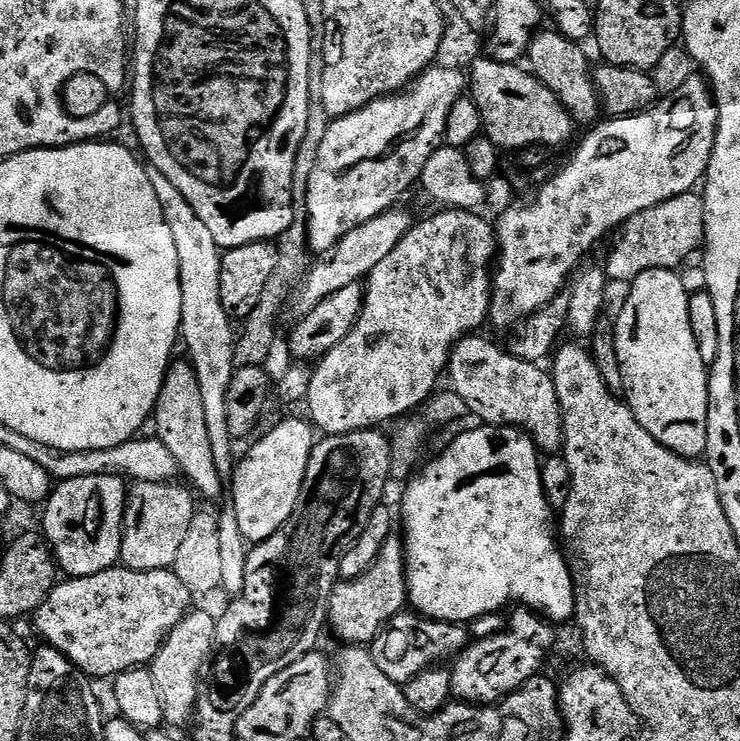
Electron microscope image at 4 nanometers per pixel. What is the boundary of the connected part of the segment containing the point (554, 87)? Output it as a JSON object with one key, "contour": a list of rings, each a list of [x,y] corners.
{"contour":[[[559,30],[544,31],[537,31],[532,37],[532,43],[528,45],[526,60],[532,63],[532,75],[538,77],[559,98],[577,125],[595,125],[601,119],[602,105],[596,93],[593,65],[588,65],[588,56],[580,49],[583,47],[577,41],[569,40]]]}

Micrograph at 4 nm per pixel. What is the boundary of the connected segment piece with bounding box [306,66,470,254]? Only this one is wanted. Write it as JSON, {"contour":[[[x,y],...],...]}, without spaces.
{"contour":[[[433,66],[417,76],[407,90],[391,96],[381,96],[365,108],[346,116],[337,116],[324,129],[322,146],[318,146],[318,162],[306,194],[308,207],[308,246],[313,253],[327,254],[350,230],[378,218],[401,203],[400,196],[424,174],[426,162],[445,143],[450,110],[469,87],[470,80],[463,71]]]}

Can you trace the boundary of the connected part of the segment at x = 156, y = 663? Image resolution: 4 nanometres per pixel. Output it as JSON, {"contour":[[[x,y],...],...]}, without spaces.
{"contour":[[[189,611],[188,615],[178,622],[176,629],[164,640],[164,645],[160,647],[150,665],[150,670],[154,674],[154,686],[158,686],[158,698],[162,698],[162,710],[164,719],[170,725],[184,724],[192,716],[192,707],[196,704],[196,691],[201,691],[202,676],[200,680],[200,668],[207,665],[209,656],[212,655],[212,643],[216,633],[217,617],[211,616],[208,612]]]}

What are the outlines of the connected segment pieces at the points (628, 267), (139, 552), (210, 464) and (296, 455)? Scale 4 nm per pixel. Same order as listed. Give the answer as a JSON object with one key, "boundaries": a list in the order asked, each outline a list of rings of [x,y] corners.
{"boundaries":[[[[695,191],[670,198],[658,206],[650,206],[650,210],[642,210],[634,214],[626,223],[620,225],[616,241],[608,252],[606,271],[609,281],[625,280],[631,282],[638,274],[646,274],[646,270],[659,268],[679,269],[679,264],[687,256],[701,251],[705,243],[706,210],[704,197]]],[[[180,482],[133,483],[124,502],[120,564],[135,572],[171,569],[186,538],[186,530],[190,530],[190,522],[198,511],[195,502],[193,493]]],[[[184,358],[178,360],[169,363],[162,390],[158,394],[154,413],[154,436],[162,442],[162,446],[166,446],[166,450],[170,450],[170,454],[174,454],[179,475],[185,476],[183,479],[191,485],[195,495],[216,500],[223,492],[225,495],[226,481],[218,474],[218,466],[214,466],[214,453],[210,451],[210,430],[206,430],[206,409],[202,406],[202,390],[198,390],[196,370],[191,363]]],[[[288,418],[262,437],[233,469],[230,502],[238,517],[238,526],[249,543],[269,540],[289,520],[305,481],[310,454],[316,445],[314,434],[315,429],[309,421]]]]}

